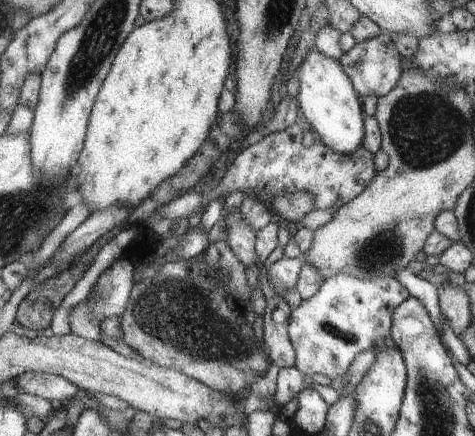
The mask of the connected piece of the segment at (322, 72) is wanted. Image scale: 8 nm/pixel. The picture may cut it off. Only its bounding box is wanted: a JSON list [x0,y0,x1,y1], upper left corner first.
[297,49,363,155]

